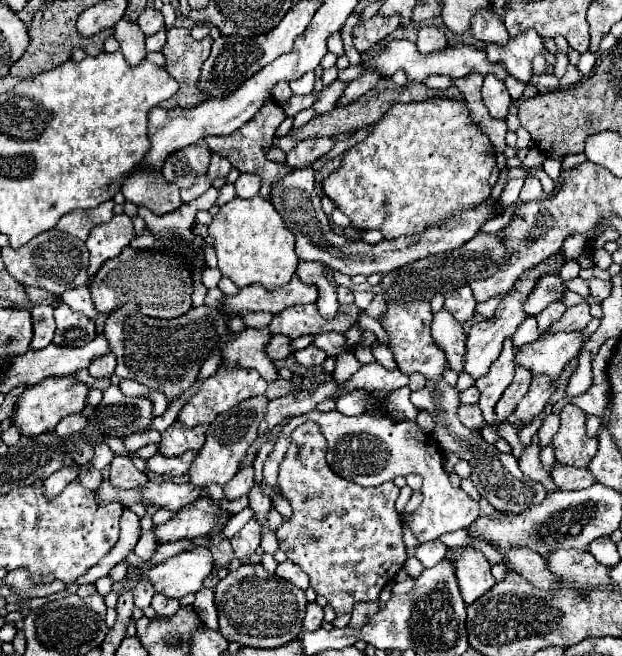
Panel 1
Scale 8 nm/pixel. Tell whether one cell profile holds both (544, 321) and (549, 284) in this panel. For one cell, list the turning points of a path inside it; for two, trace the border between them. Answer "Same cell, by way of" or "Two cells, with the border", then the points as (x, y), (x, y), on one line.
Two cells, with the border (536, 317), (546, 306), (560, 300)

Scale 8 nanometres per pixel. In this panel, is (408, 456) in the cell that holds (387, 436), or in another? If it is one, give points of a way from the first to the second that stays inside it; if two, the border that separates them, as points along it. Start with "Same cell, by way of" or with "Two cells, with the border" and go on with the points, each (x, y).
Same cell, by way of (398, 444)

